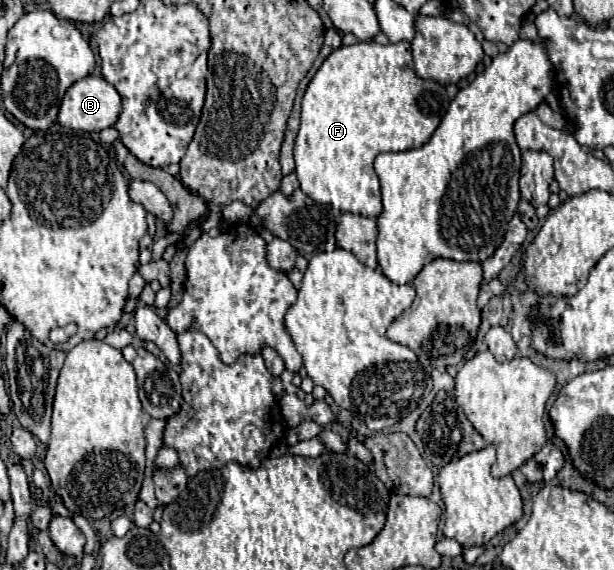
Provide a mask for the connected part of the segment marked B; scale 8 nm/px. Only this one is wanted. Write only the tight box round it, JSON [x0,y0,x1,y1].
[59,75,121,133]

